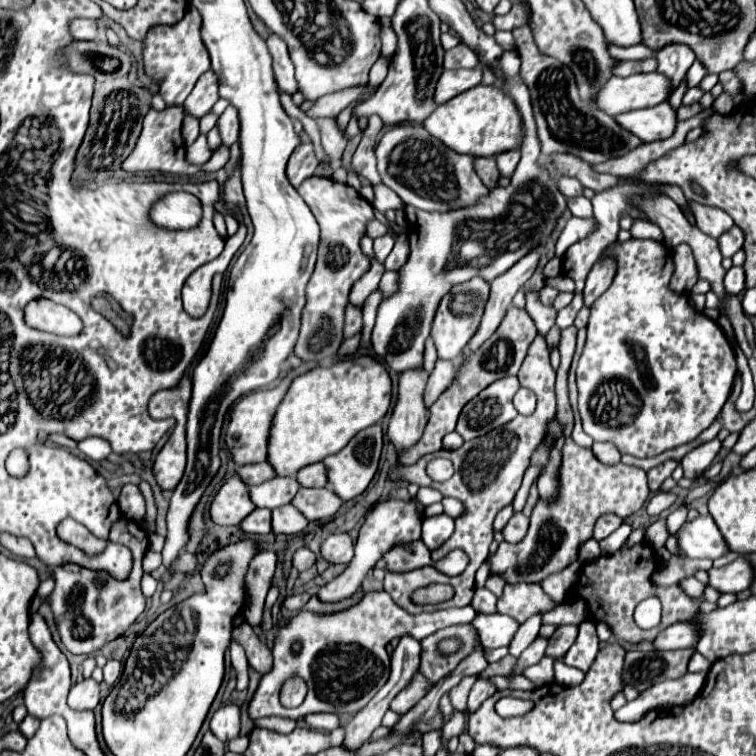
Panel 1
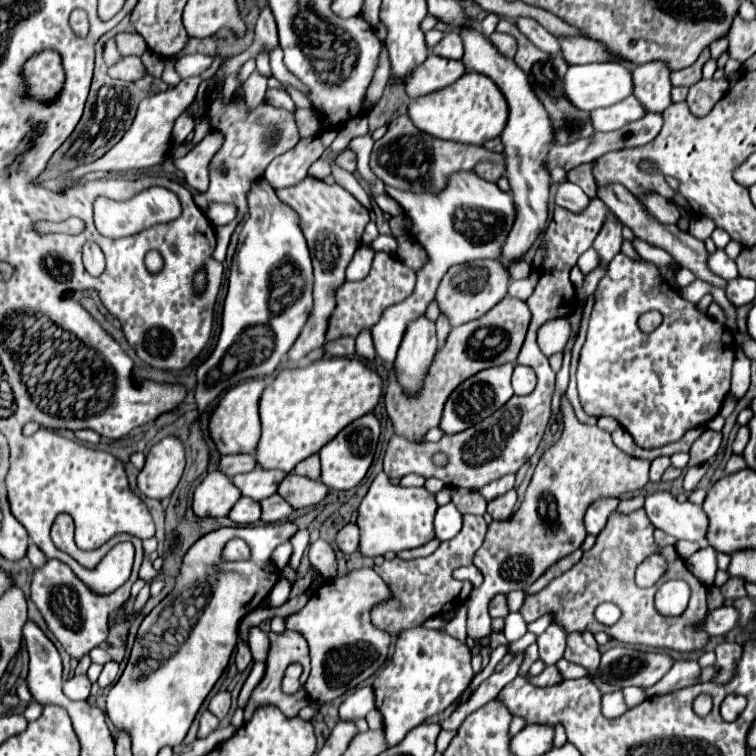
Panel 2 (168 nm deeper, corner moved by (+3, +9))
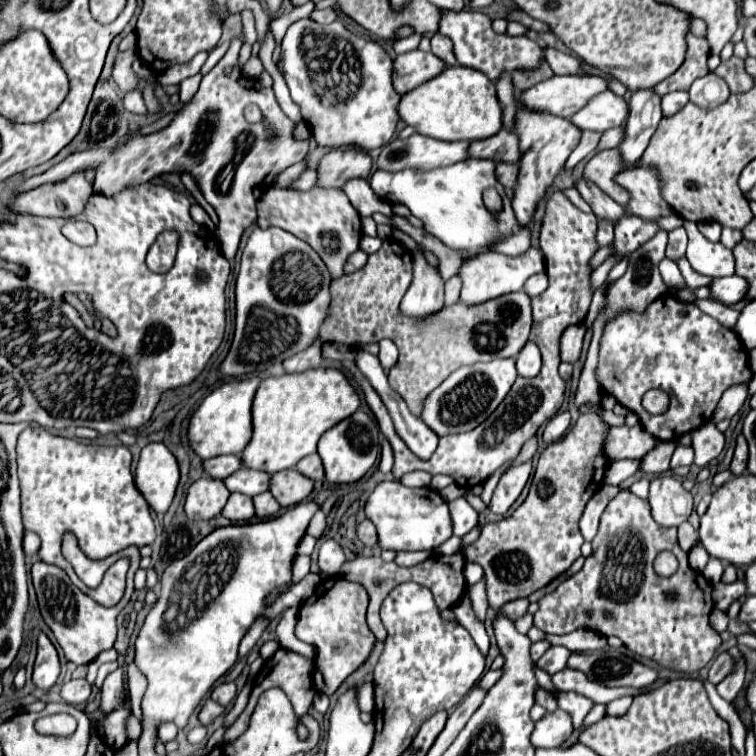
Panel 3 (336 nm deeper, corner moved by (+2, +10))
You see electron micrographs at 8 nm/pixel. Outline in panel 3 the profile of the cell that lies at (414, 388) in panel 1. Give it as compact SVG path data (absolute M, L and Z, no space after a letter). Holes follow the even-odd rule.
M421 250L413 252L413 282L405 292L399 310L407 316L427 316L441 310L443 286L439 268L431 266Z

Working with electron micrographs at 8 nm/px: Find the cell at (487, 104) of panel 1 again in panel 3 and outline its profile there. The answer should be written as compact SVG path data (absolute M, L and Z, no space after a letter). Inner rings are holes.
M465 66L445 68L441 74L437 74L437 78L427 80L413 92L403 94L397 104L397 114L419 134L447 142L483 140L497 134L503 126L495 82L491 82L483 72Z

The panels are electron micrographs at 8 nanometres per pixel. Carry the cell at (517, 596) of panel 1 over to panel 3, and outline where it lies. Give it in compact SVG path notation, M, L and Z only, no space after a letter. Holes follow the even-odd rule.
M621 490L607 504L599 522L599 532L591 544L593 544L593 554L585 560L583 568L575 576L559 584L555 592L539 600L535 626L545 630L547 634L569 634L579 628L591 628L603 636L621 638L631 652L643 658L651 658L663 668L685 674L705 668L715 656L715 650L721 646L721 636L709 624L709 614L713 610L713 598L711 598L713 588L699 572L689 568L687 554L677 544L677 528L661 528L661 524L653 520L647 500L637 498L629 490ZM661 550L673 552L679 560L677 572L667 578L659 576L653 570L653 560ZM669 592L677 592L677 596L669 598L667 596ZM605 612L609 612L611 618L607 618Z

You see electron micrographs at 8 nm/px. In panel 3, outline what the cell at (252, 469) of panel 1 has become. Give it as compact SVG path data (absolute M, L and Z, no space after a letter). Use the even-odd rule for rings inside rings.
M215 456L215 458L209 458L203 462L205 474L209 474L211 478L217 478L217 480L225 480L229 474L233 474L241 466L243 464L241 464L239 456Z

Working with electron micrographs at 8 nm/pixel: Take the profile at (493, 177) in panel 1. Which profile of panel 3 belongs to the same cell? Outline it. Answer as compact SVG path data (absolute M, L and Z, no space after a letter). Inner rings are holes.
M499 162L497 164L497 178L505 188L513 188L519 176L519 168L517 164L509 164L509 162Z

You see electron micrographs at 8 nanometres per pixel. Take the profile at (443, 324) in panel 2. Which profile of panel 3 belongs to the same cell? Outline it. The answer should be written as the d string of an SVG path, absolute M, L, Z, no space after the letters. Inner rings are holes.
M451 276L445 284L445 304L455 304L455 300L459 300L459 292L461 292L461 278Z

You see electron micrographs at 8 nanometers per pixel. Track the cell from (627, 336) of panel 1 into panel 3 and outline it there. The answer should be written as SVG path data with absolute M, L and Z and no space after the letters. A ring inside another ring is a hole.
M665 294L657 298L643 314L623 312L613 322L605 326L605 334L599 350L599 366L597 378L601 382L603 392L611 394L625 408L639 414L643 428L657 440L677 440L683 434L695 430L713 418L713 412L723 396L723 392L735 384L745 384L753 378L753 370L749 368L747 348L741 344L741 338L723 328L715 318L703 314L693 302L679 302L675 296ZM661 388L671 396L671 406L667 412L653 416L645 408L641 408L641 398L647 390Z

